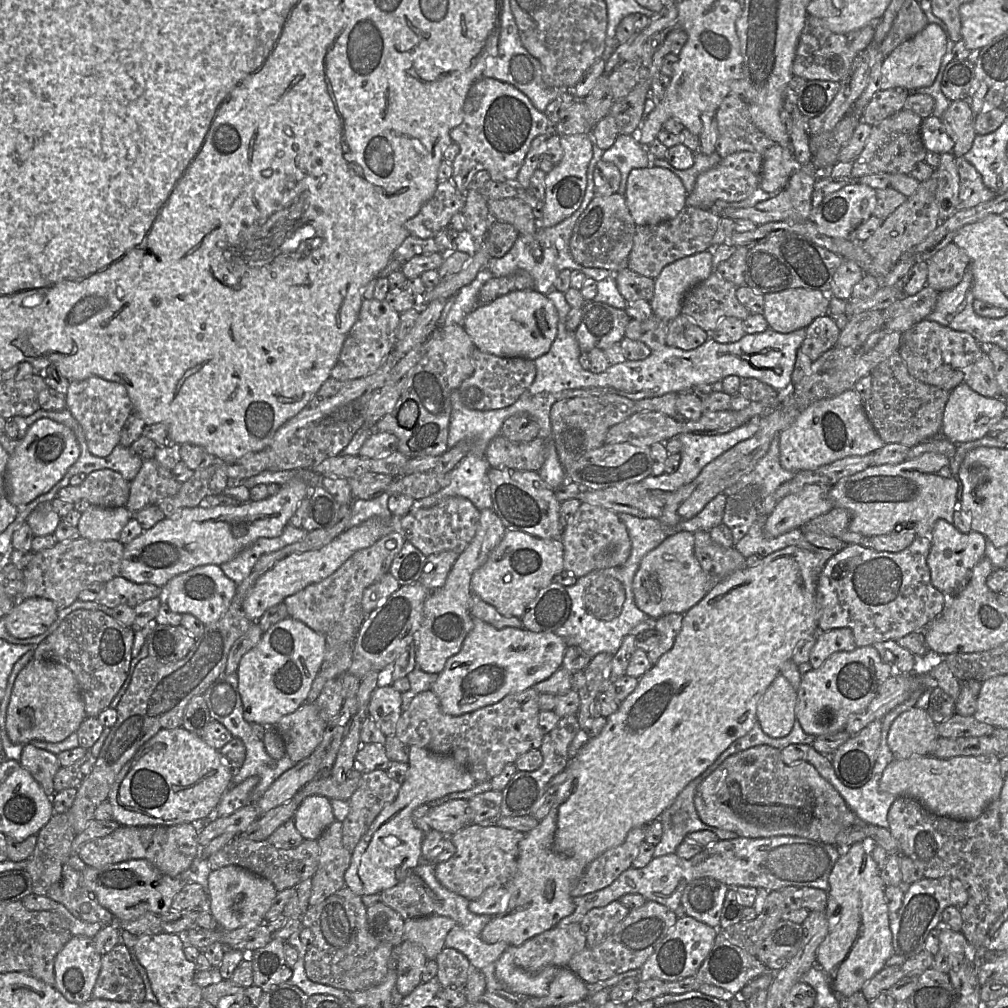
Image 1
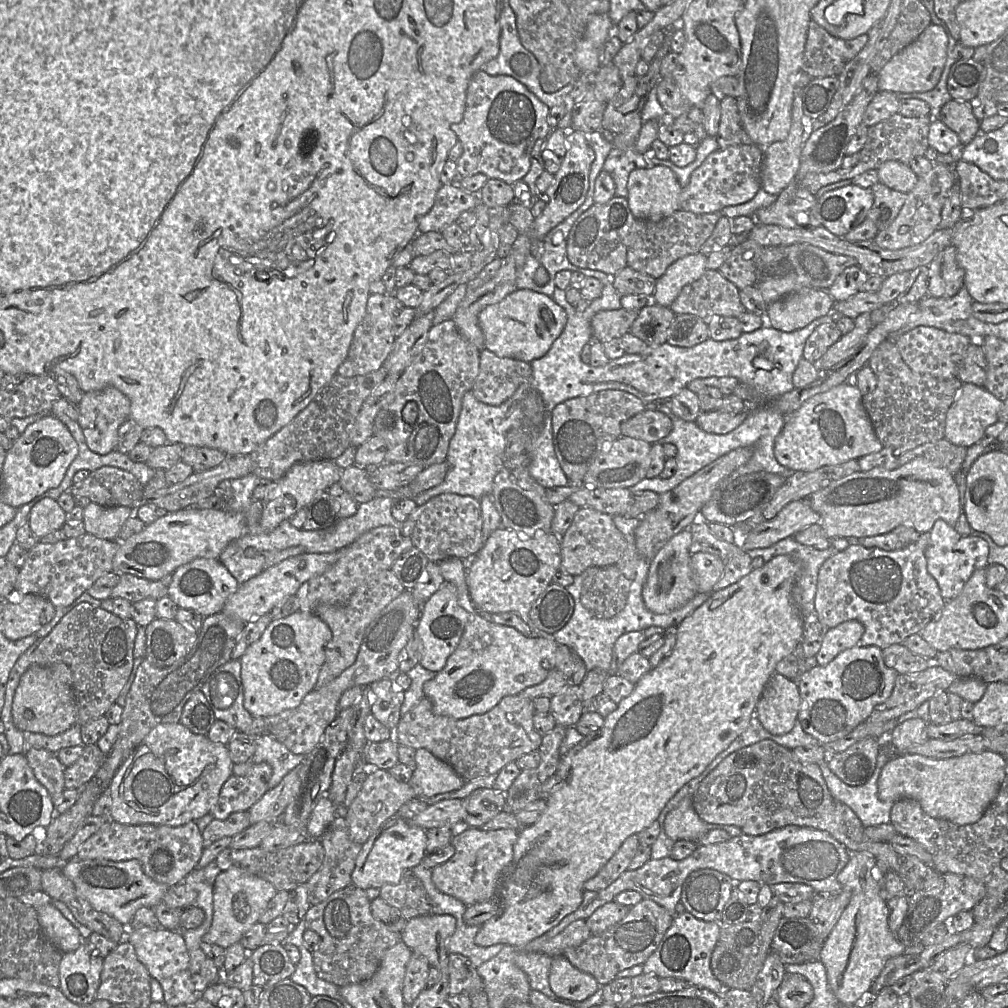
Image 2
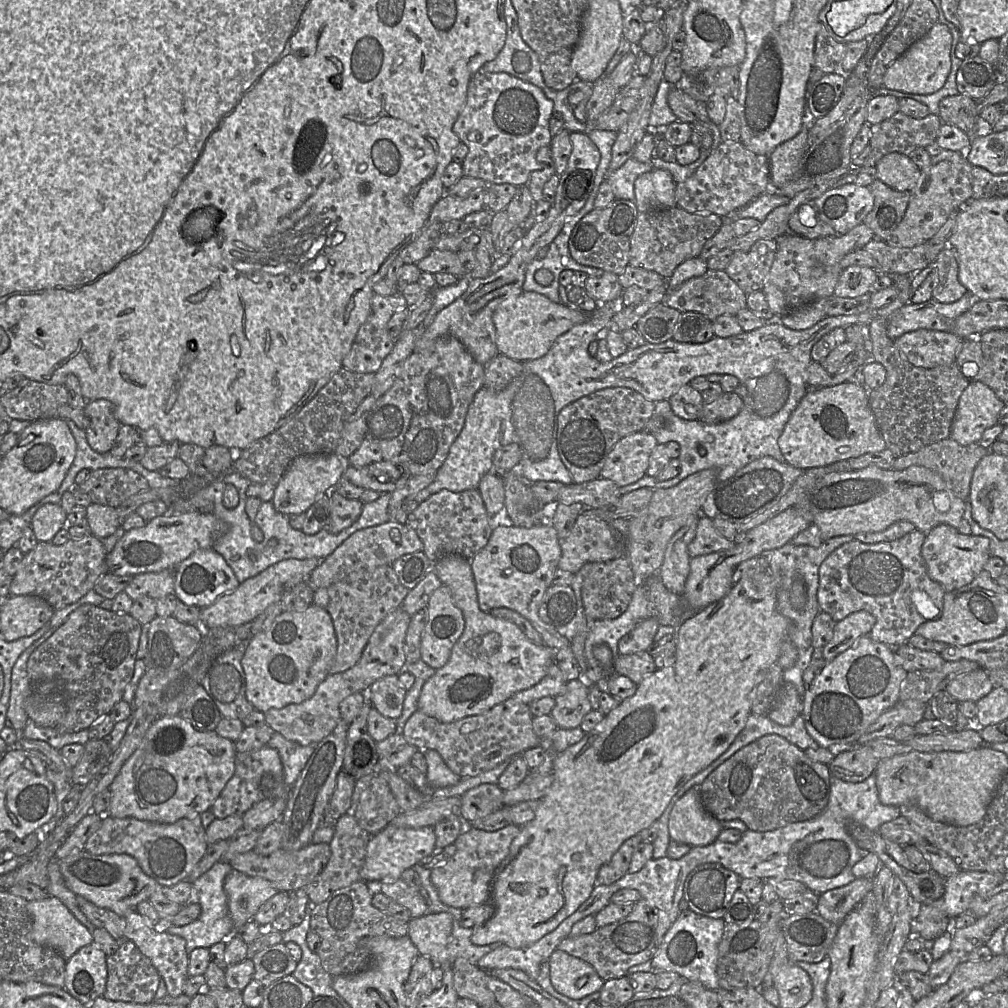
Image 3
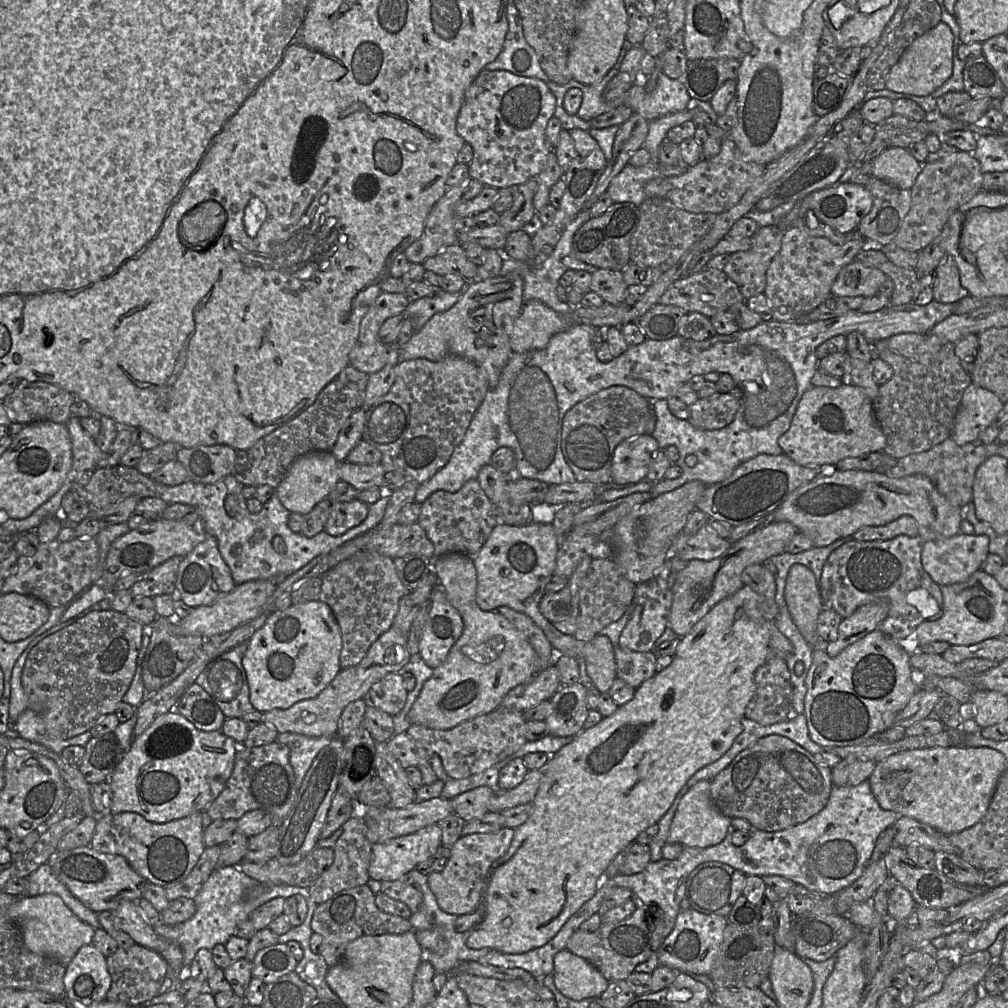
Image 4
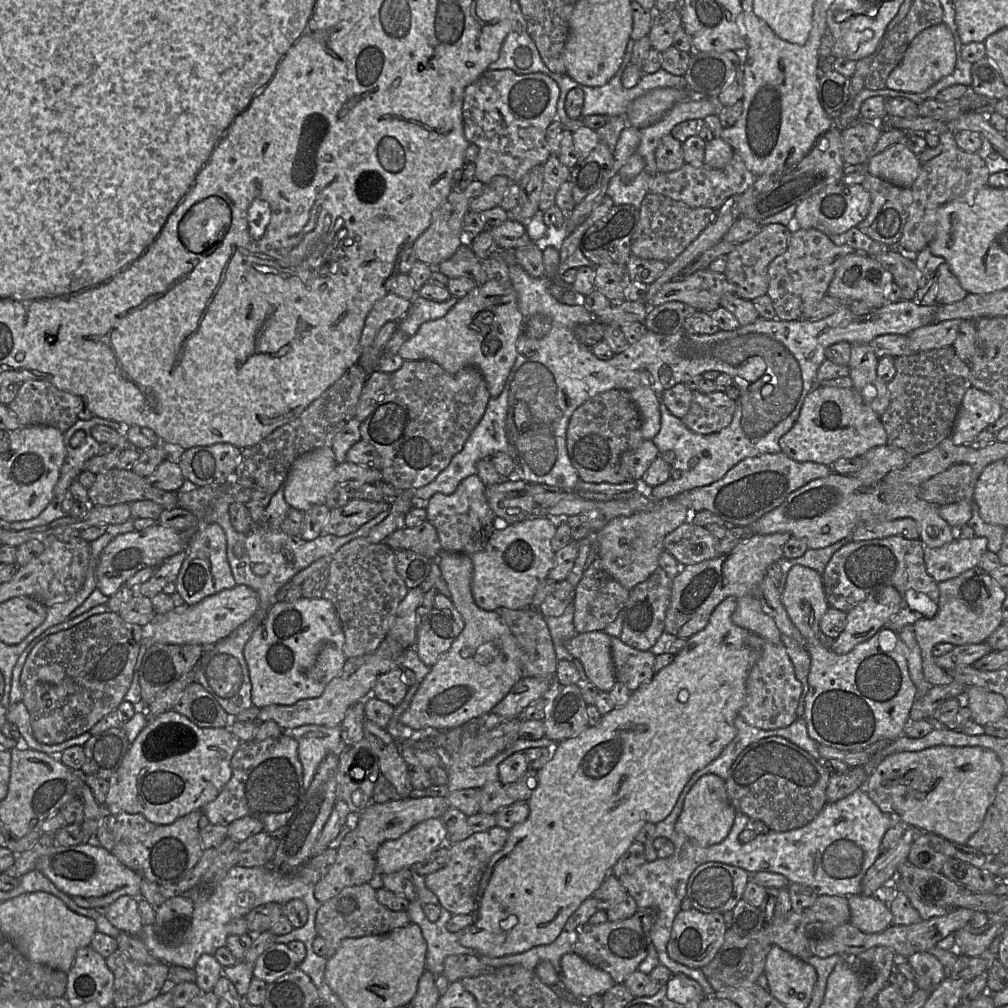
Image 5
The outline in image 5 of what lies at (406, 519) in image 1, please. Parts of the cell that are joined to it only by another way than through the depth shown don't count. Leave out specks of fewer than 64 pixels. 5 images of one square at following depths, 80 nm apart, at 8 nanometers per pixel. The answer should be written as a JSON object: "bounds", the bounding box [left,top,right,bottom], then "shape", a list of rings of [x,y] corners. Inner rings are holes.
{"bounds":[425,474,496,555],"shape":[[[474,474],[463,479],[452,494],[436,493],[425,503],[426,520],[436,528],[444,552],[473,555],[487,544],[496,517],[487,501],[485,488],[479,476]]]}

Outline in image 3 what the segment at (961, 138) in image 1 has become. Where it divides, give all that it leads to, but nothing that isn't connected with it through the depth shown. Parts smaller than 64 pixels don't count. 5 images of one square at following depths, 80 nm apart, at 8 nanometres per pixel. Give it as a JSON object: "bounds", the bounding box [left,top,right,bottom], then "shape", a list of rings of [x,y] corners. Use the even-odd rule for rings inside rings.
{"bounds":[939,93,983,136],"shape":[[[960,93],[940,101],[939,117],[941,121],[958,127],[970,136],[979,135],[979,128],[983,126],[980,123],[976,101]]]}

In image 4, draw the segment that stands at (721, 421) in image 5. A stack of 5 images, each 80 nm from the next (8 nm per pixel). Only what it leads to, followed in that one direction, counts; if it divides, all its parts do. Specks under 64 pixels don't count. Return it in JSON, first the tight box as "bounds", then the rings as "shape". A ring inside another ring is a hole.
{"bounds":[688,393,740,430],"shape":[[[730,393],[699,398],[691,406],[688,421],[703,430],[722,429],[733,421],[739,407],[740,401]]]}

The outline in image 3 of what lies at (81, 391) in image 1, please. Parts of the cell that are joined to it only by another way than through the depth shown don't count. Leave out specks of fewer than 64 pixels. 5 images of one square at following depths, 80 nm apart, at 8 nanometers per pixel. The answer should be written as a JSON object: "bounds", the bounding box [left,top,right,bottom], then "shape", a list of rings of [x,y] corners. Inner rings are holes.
{"bounds":[84,399,121,453],"shape":[[[107,399],[87,401],[84,414],[90,421],[85,430],[88,444],[98,453],[109,452],[121,426],[115,416],[115,405]]]}

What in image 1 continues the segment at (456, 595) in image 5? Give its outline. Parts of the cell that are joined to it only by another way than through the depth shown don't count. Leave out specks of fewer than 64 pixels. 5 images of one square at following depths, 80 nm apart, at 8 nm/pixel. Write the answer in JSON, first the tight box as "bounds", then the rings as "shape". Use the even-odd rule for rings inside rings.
{"bounds":[431,617,567,714],"shape":[[[473,617],[473,627],[462,648],[447,660],[431,691],[438,697],[445,714],[468,714],[550,678],[562,667],[567,647],[554,632],[535,633],[512,627],[498,629]]]}

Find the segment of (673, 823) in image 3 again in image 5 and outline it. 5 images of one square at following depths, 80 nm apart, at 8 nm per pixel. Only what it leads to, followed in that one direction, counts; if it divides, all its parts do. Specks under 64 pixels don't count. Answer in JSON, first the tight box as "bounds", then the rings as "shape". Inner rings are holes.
{"bounds":[675,774,736,847],"shape":[[[706,774],[686,795],[681,814],[675,823],[675,831],[701,847],[710,847],[719,844],[728,836],[735,816],[736,811],[729,801],[725,780],[715,774]]]}

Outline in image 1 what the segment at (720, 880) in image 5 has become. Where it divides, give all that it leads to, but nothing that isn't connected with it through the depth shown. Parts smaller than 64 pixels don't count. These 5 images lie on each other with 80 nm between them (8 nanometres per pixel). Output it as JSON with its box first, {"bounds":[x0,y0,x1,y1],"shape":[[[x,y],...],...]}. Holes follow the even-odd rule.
{"bounds":[680,878,729,929],"shape":[[[698,878],[685,887],[680,903],[687,916],[719,929],[722,907],[729,889],[729,886],[715,879]]]}

